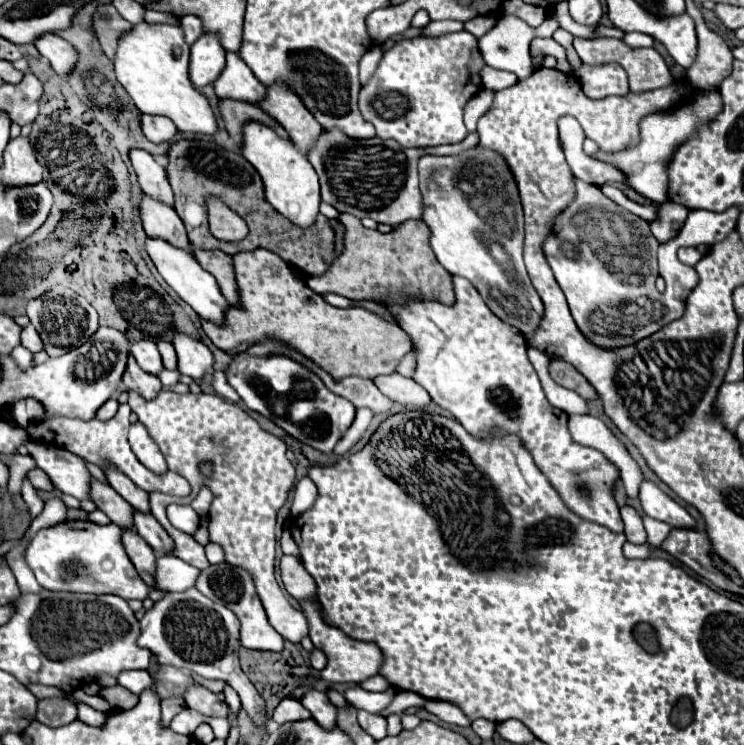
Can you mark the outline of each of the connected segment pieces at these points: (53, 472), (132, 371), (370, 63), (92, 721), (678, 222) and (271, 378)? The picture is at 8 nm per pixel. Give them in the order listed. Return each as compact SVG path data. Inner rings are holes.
M29 441L27 449L37 467L49 475L49 479L61 493L73 495L79 501L91 497L91 473L81 457L67 453L67 449L51 445L45 447L37 441Z
M129 357L129 363L127 363L127 369L125 369L125 375L123 375L123 385L127 391L137 391L141 393L145 399L153 399L159 391L161 391L161 381L159 377L151 375L151 373L145 373L133 357Z
M373 45L362 57L359 64L359 78L361 83L367 83L371 73L375 73L375 67L378 67L383 57L380 45Z
M77 703L77 711L79 711L79 719L83 721L83 723L87 723L87 725L93 725L93 727L97 727L97 725L103 725L105 723L105 713L99 713L99 711L95 711L93 707L89 707L87 703Z
M659 203L659 217L657 217L657 221L651 223L651 233L661 243L673 239L681 231L683 221L687 219L687 213L689 213L689 209L683 205L677 207L673 203Z
M239 353L227 371L229 385L239 393L251 411L257 411L285 429L297 441L331 453L355 419L355 405L331 393L317 375L289 357L251 357Z

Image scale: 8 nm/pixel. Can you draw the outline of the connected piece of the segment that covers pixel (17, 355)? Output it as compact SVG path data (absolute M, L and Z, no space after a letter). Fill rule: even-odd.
M19 345L19 347L15 347L13 351L11 351L11 357L13 357L13 361L15 363L21 363L21 367L31 367L33 365L33 353L29 351L29 349L25 349L23 345Z

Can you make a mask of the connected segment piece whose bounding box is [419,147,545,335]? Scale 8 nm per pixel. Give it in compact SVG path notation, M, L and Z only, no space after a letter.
M479 147L453 157L423 155L419 187L425 205L423 221L431 229L431 247L439 263L451 275L469 279L501 321L525 335L535 333L545 307L523 265L523 209L519 219L519 193L505 159Z

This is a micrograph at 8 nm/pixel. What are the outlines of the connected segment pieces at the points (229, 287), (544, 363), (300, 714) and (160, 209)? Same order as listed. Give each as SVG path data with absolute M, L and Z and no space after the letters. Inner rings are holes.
M195 249L195 259L199 261L199 265L203 265L205 271L209 271L219 281L219 287L221 287L225 299L231 305L239 305L241 297L239 297L239 289L235 287L235 269L231 265L233 257L223 251Z
M529 349L529 351L527 351L527 355L529 355L529 361L533 363L533 367L535 367L535 371L537 371L539 379L541 379L541 385L545 385L545 379L549 377L547 367L549 367L549 363L551 363L551 355L541 353L539 349Z
M285 697L273 711L273 721L279 725L299 719L309 719L309 711L301 705L301 701L295 701L293 697Z
M143 195L141 221L149 237L163 237L163 241L175 245L177 249L191 249L193 255L193 247L187 241L187 231L183 229L183 221L179 219L173 207Z

